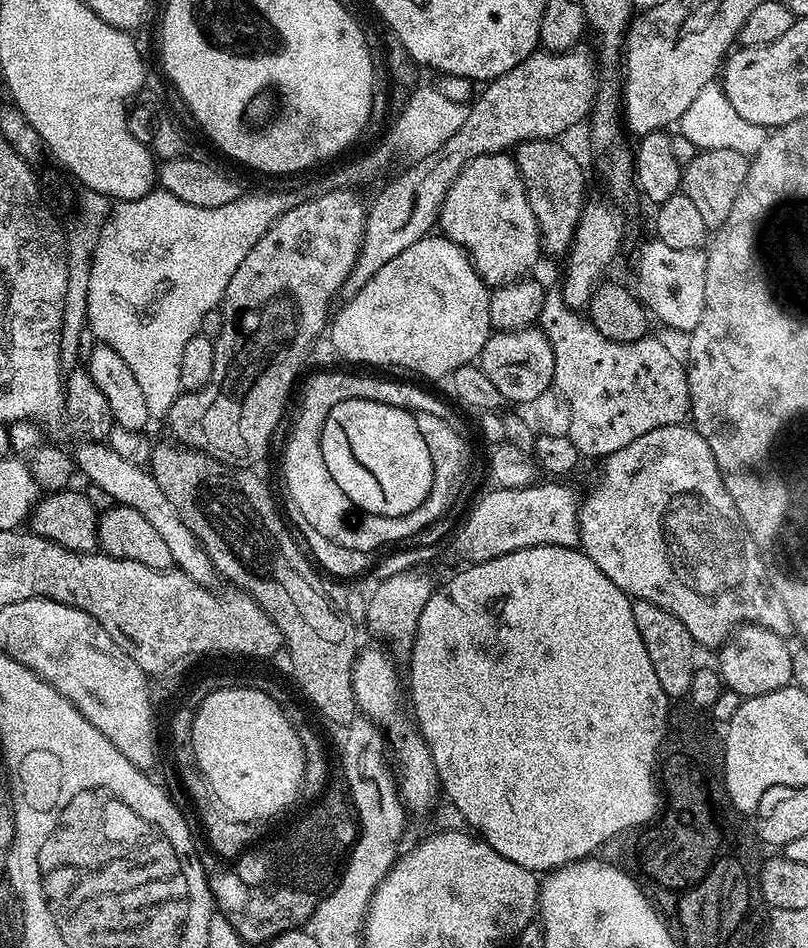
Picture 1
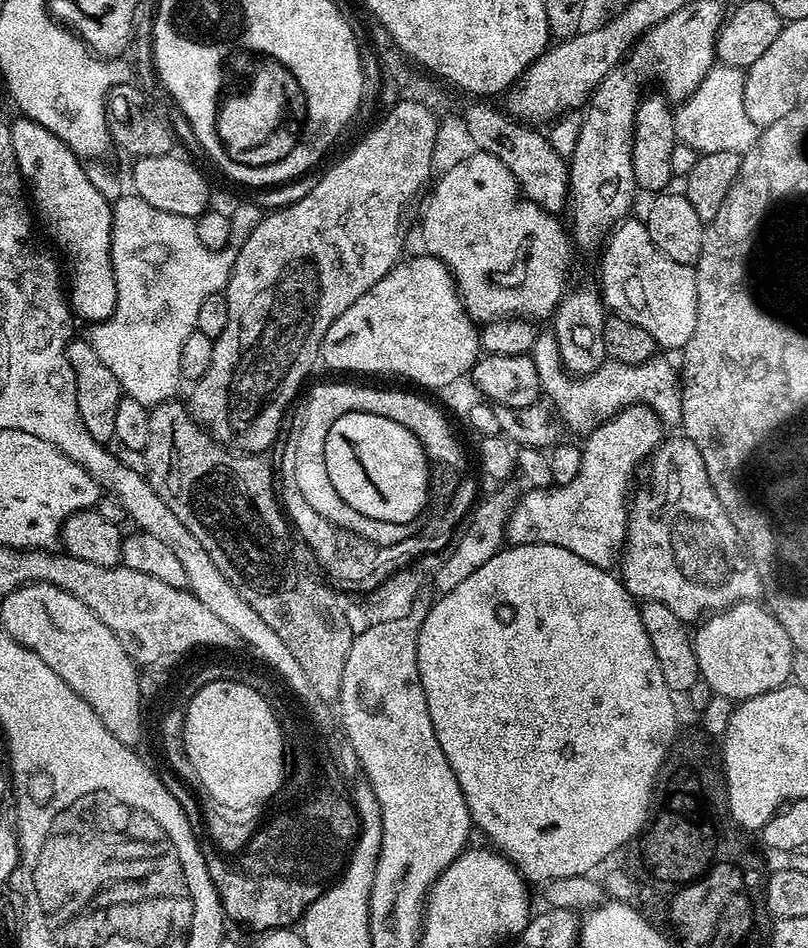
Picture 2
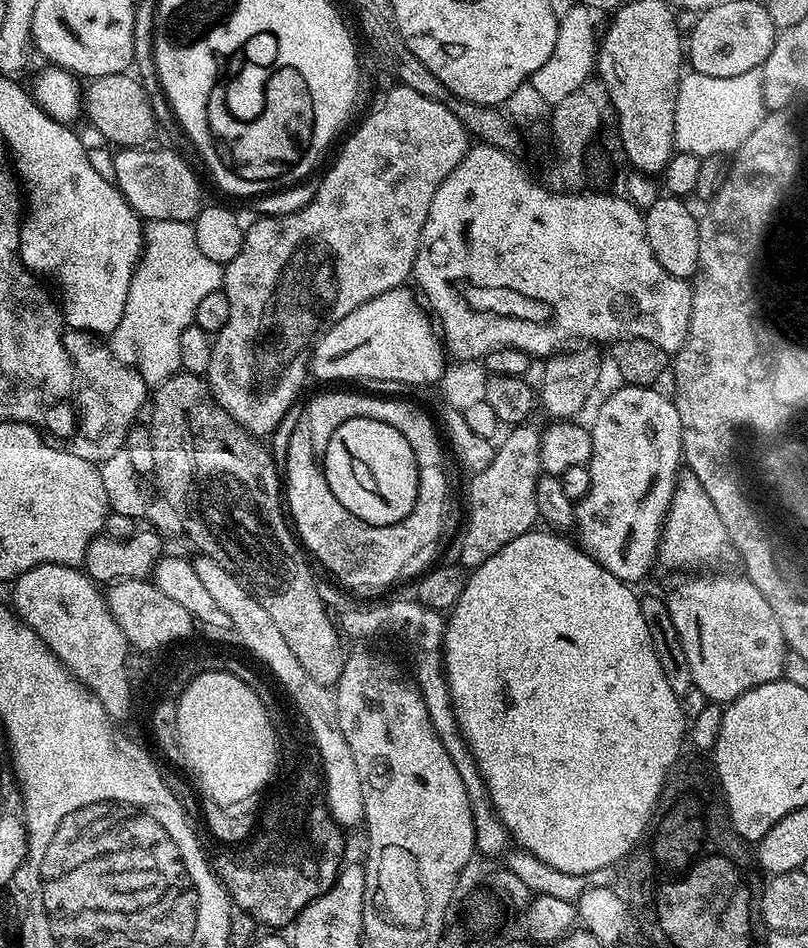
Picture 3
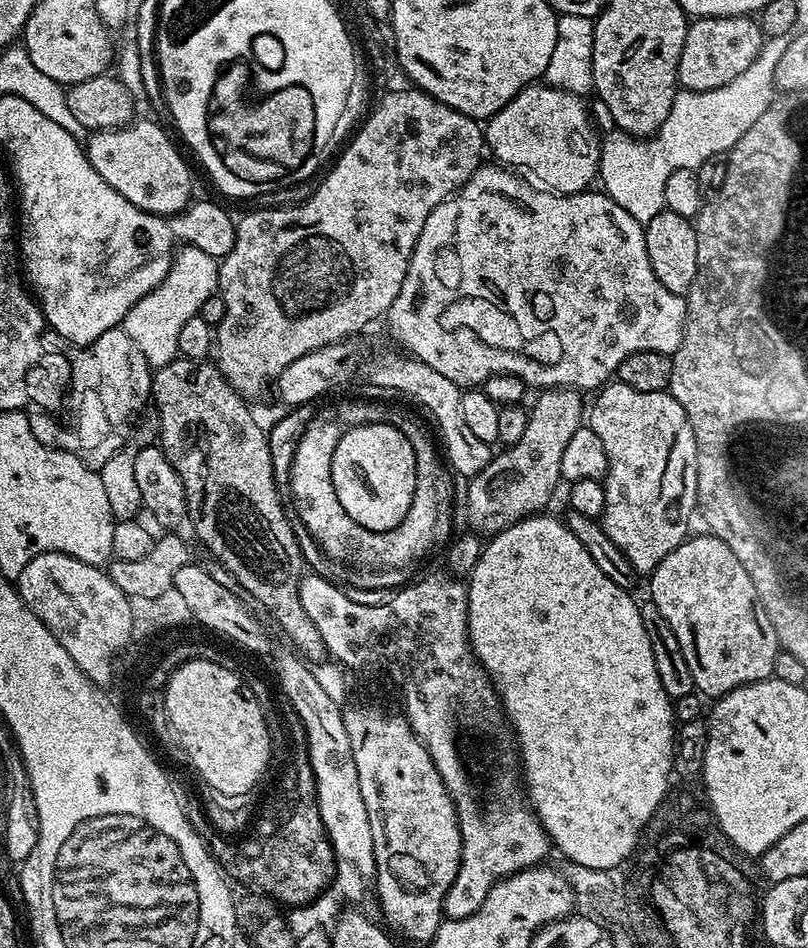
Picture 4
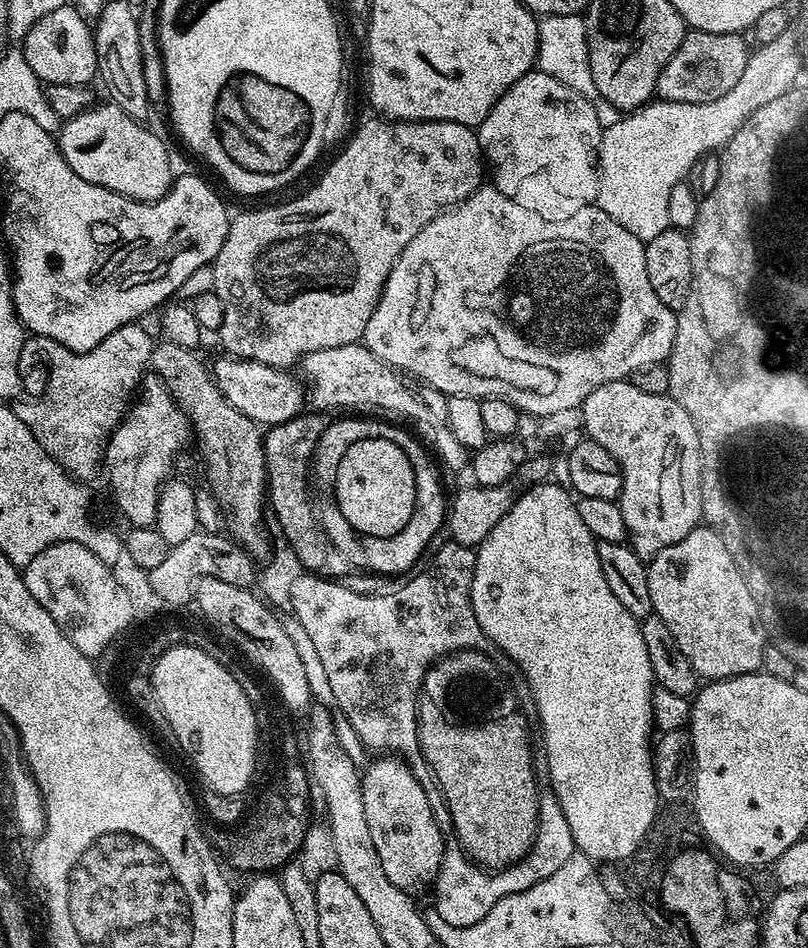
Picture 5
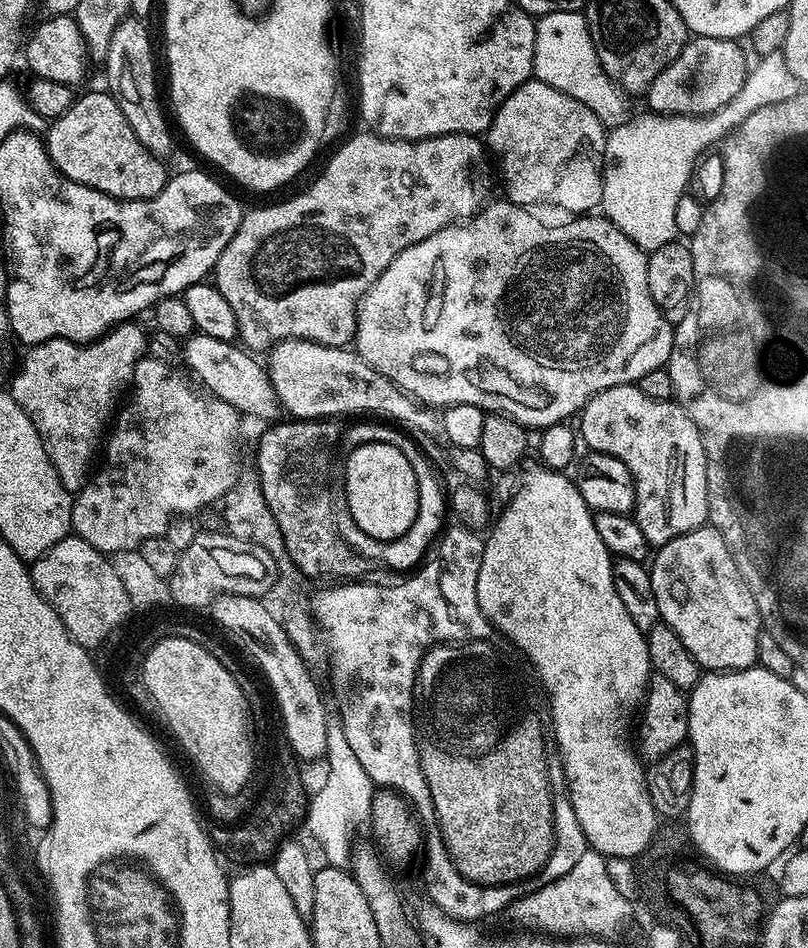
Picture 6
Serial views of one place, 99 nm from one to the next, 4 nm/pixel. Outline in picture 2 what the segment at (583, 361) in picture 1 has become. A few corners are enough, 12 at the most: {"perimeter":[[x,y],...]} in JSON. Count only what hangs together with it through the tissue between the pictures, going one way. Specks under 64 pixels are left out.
{"perimeter":[[556,335],[530,355],[561,423],[588,435],[634,404],[679,425],[682,380],[661,356],[573,376]]}

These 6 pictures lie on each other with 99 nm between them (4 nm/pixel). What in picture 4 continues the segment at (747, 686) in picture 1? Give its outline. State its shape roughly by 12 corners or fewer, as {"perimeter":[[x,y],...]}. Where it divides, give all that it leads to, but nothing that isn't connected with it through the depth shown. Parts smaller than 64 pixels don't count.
{"perimeter":[[689,535],[650,573],[695,691],[769,679],[782,650],[747,563]]}

